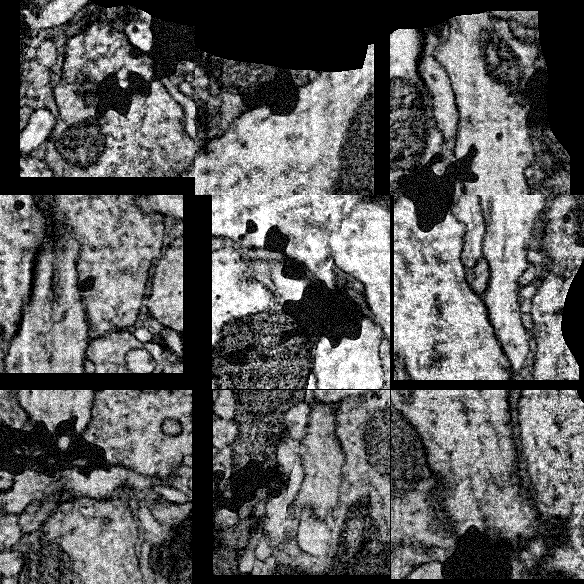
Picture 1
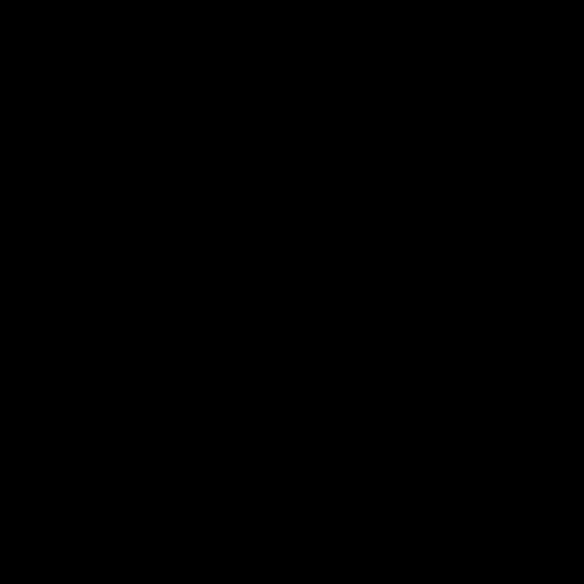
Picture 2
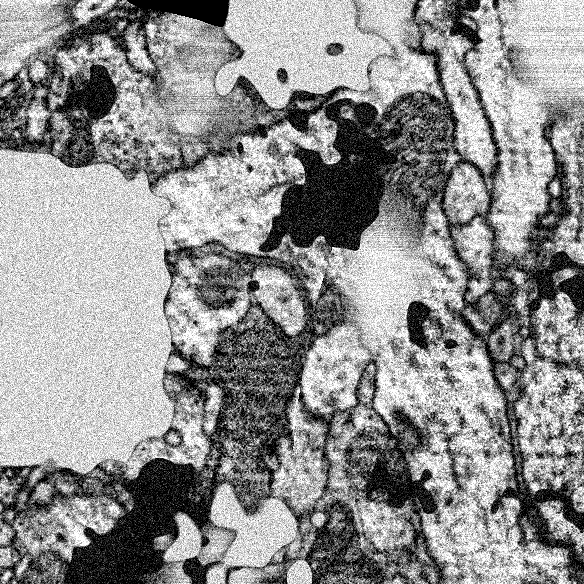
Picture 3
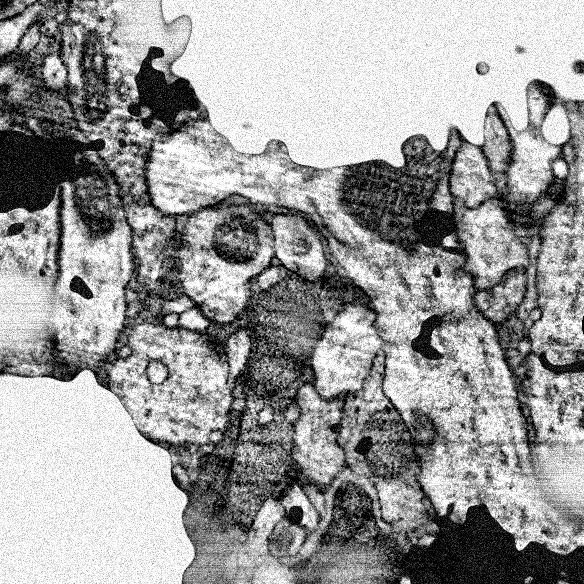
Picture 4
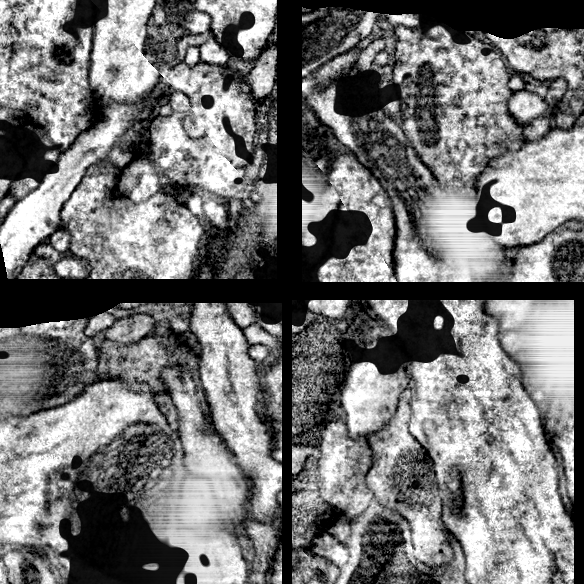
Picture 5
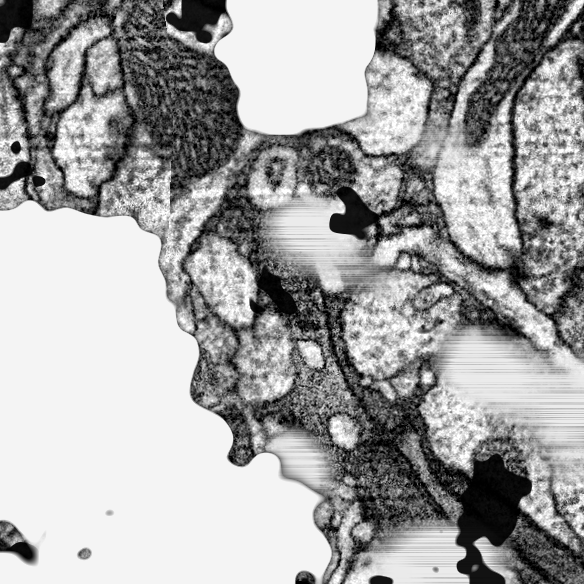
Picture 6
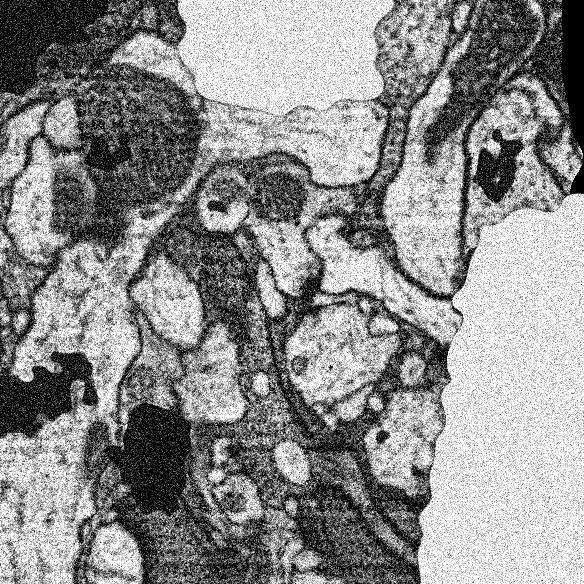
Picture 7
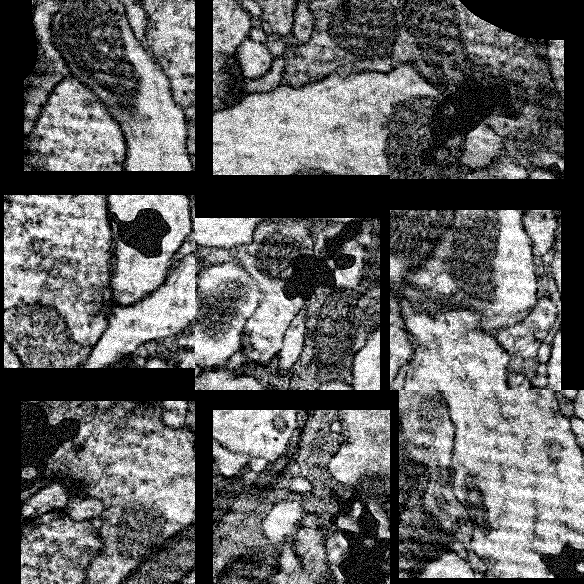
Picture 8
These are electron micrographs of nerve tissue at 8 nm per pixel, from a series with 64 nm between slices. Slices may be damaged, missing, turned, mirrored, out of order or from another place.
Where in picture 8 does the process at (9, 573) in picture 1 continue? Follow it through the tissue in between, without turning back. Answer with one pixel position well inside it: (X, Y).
(82, 509)

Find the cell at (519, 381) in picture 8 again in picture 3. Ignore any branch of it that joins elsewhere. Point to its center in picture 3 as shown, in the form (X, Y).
(501, 339)

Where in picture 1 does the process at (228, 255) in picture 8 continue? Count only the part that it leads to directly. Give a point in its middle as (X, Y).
(216, 292)

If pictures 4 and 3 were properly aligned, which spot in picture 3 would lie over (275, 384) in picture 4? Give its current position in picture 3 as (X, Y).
(252, 430)

